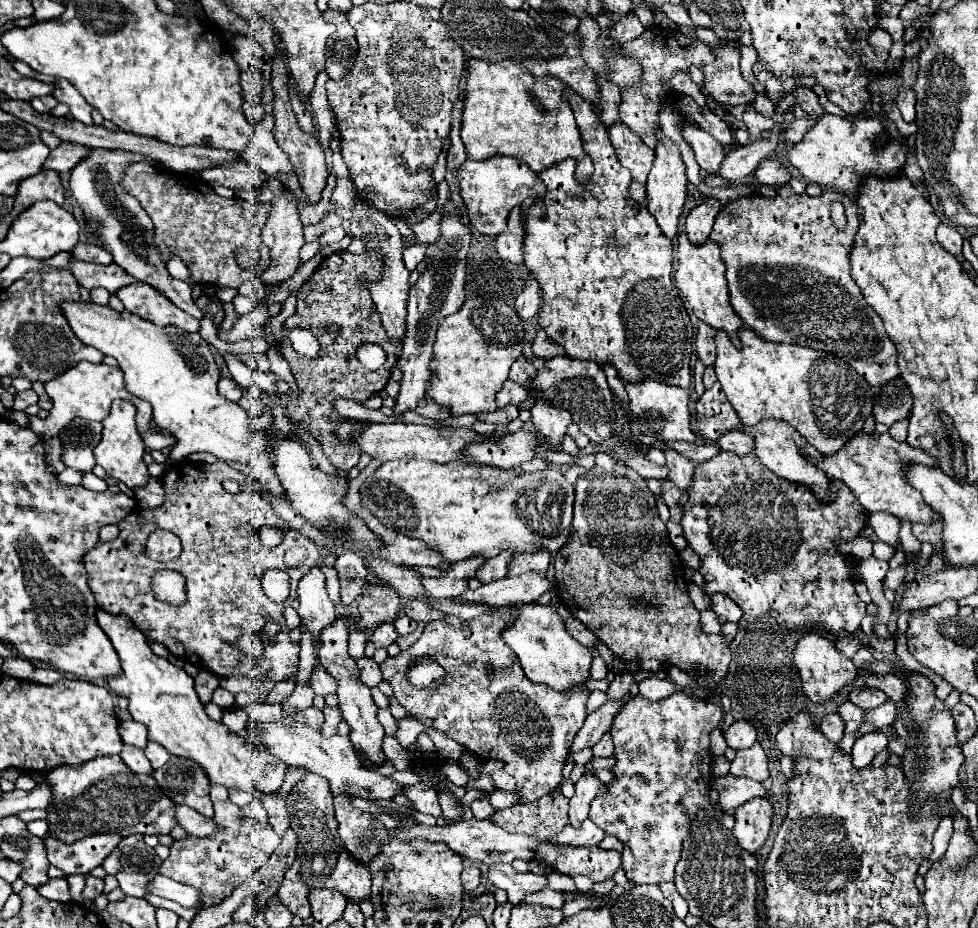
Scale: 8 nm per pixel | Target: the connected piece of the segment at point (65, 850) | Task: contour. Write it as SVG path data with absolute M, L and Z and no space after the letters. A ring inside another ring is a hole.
M51 832L43 836L49 862L65 874L89 874L103 864L103 860L117 848L119 840L121 836L117 834L93 834L73 844L65 844L55 840Z

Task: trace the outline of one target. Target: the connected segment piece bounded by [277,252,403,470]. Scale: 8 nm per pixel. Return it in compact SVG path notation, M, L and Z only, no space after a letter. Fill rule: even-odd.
M337 252L337 254L327 256L319 264L315 274L297 290L297 294L299 294L297 310L283 324L285 330L293 330L293 328L311 330L313 336L317 336L317 340L321 344L319 358L309 360L309 358L299 356L293 350L287 336L277 342L277 350L289 362L291 372L301 390L299 400L287 402L287 416L295 426L307 426L311 430L313 438L321 444L329 462L339 470L355 468L361 454L355 446L337 444L337 438L333 432L335 432L335 426L339 422L344 422L345 418L337 415L337 412L333 410L333 406L331 406L333 400L337 396L343 396L343 398L353 398L357 402L363 402L369 396L379 394L389 382L391 368L397 364L397 360L401 356L401 344L403 344L403 338L389 340L389 336L381 324L381 316L379 316L377 308L373 308L371 292L365 286L361 286L361 280L369 280L369 282L381 280L381 260L367 256L367 254L349 254L349 252ZM365 340L373 340L383 346L383 350L387 352L387 368L385 370L369 372L359 364L359 360L355 358L355 348Z

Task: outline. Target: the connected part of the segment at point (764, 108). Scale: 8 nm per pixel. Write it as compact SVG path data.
M757 94L757 98L753 100L753 106L763 116L773 116L775 114L775 104L769 100L767 94Z

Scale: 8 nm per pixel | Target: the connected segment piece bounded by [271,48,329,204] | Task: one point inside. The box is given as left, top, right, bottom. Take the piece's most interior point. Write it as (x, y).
(304, 151)

